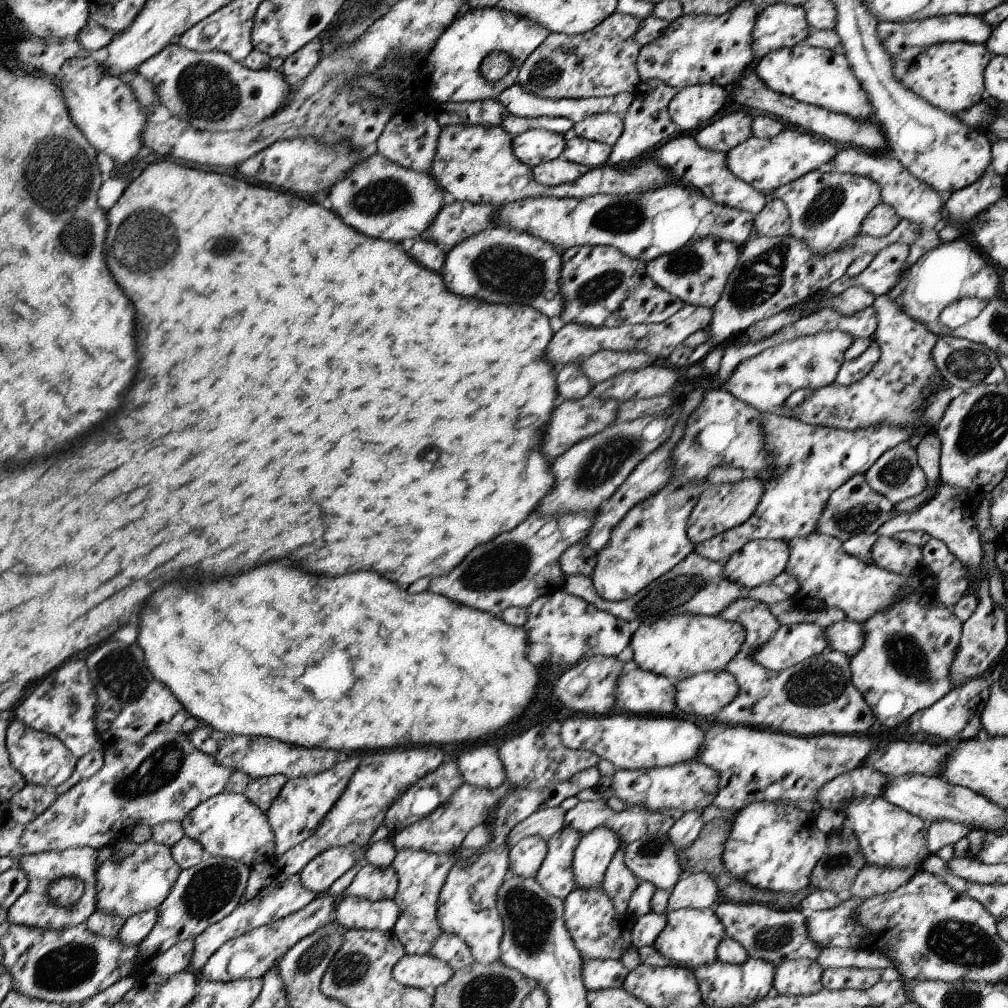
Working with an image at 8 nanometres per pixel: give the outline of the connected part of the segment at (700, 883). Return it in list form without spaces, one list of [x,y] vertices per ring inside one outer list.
[[[708,873],[690,874],[670,890],[667,912],[688,907],[716,907],[721,899],[719,887]]]

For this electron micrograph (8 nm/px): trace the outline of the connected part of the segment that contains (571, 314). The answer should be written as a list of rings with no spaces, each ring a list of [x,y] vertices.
[[[579,246],[561,252],[562,266],[560,269],[559,285],[564,308],[555,321],[555,325],[564,326],[568,323],[580,323],[584,326],[619,327],[624,325],[660,324],[676,314],[683,306],[680,298],[671,295],[660,286],[656,286],[648,274],[643,260],[632,258],[616,247],[610,246]]]

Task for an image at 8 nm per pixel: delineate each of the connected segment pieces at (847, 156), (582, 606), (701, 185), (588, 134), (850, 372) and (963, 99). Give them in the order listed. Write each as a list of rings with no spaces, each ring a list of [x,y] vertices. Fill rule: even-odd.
[[[840,147],[835,157],[826,164],[825,171],[871,177],[880,187],[882,202],[893,206],[901,219],[915,222],[921,228],[921,236],[909,245],[910,252],[905,264],[905,269],[908,269],[916,264],[926,251],[932,250],[942,243],[938,232],[942,226],[942,207],[944,206],[945,196],[910,174],[889,151],[886,151],[886,156],[884,155],[885,152],[871,153],[856,147]]]
[[[564,590],[540,595],[527,607],[508,607],[501,616],[506,624],[526,629],[530,642],[542,642],[552,646],[550,662],[574,664],[580,658],[594,655],[617,657],[630,644],[633,633],[630,623],[614,615],[598,610],[583,598],[568,594]]]
[[[681,135],[678,138],[668,139],[654,148],[652,154],[656,159],[662,160],[662,164],[668,166],[675,182],[693,187],[716,204],[739,211],[748,211],[752,215],[758,214],[765,205],[768,196],[760,194],[752,185],[739,179],[727,167],[727,153],[705,149],[693,136]]]
[[[600,113],[573,125],[576,137],[609,144],[611,147],[622,134],[623,118],[614,113]]]
[[[872,337],[871,343],[867,346],[867,349],[860,354],[860,356],[850,360],[845,360],[842,363],[834,383],[846,386],[864,378],[864,375],[868,374],[870,370],[874,368],[880,355],[880,347],[878,346],[876,339]]]
[[[960,41],[943,42],[932,46],[904,48],[890,56],[895,63],[894,78],[940,110],[954,115],[961,110],[968,110],[985,98],[983,72],[993,57],[986,45]]]

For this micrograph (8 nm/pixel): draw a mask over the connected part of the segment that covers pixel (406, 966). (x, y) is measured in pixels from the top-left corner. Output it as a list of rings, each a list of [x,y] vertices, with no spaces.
[[[406,955],[394,968],[395,979],[404,986],[424,989],[426,986],[432,988],[441,987],[446,984],[456,972],[447,962],[434,955]]]

